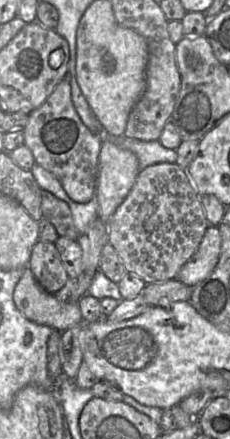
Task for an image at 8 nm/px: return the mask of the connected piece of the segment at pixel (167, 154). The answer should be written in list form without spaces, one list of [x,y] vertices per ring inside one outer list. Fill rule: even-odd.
[[[103,128],[99,137],[101,140],[107,138],[118,146],[132,151],[137,156],[140,170],[158,163],[176,163],[176,150],[163,147],[158,140],[141,141],[126,138],[124,135],[120,137],[109,137]]]

